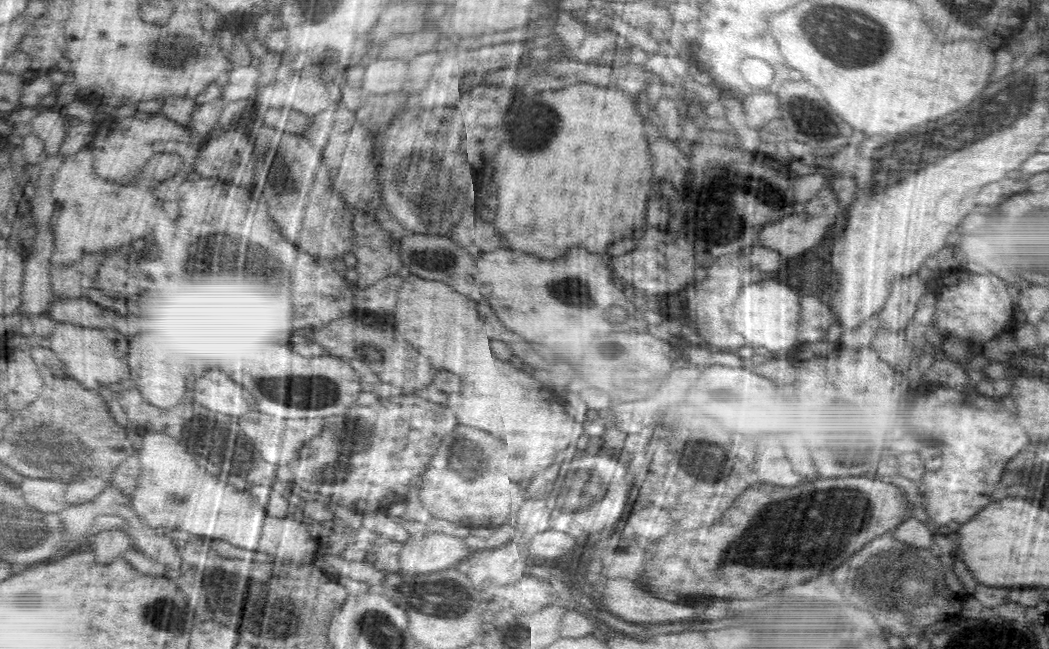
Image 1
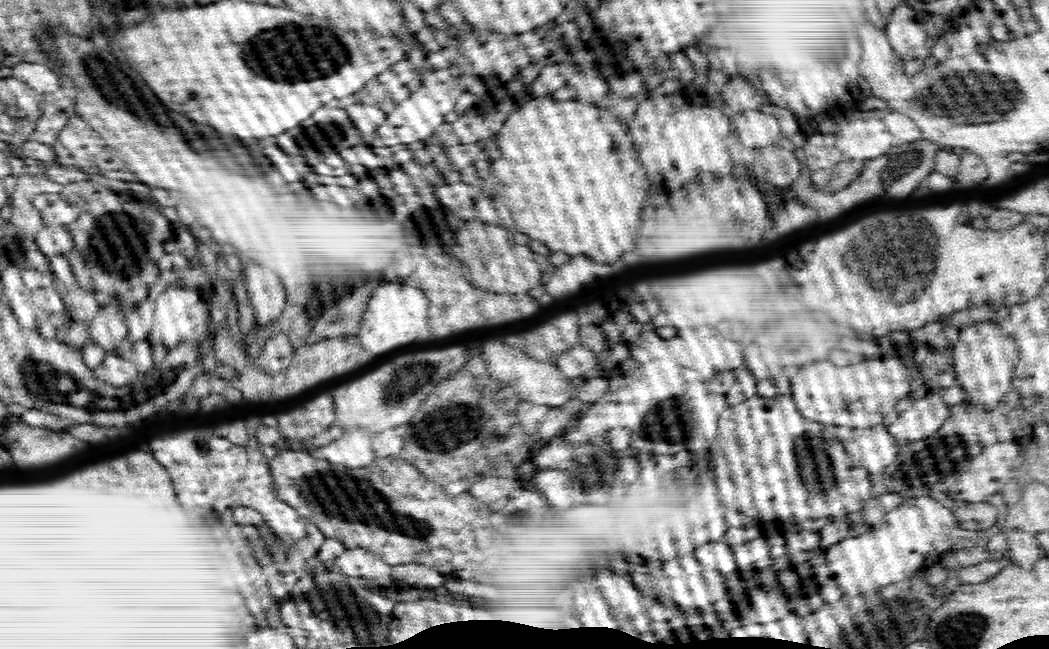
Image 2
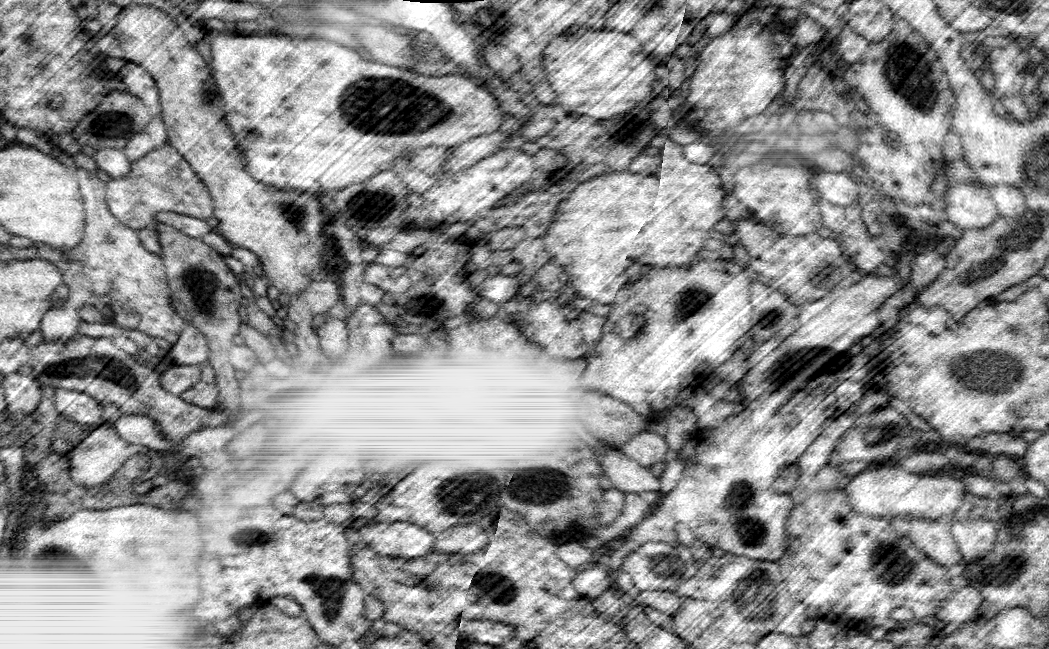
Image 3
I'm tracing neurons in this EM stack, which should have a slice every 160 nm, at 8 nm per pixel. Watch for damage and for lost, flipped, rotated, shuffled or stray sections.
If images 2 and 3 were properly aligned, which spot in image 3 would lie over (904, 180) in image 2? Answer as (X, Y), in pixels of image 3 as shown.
(1004, 268)

